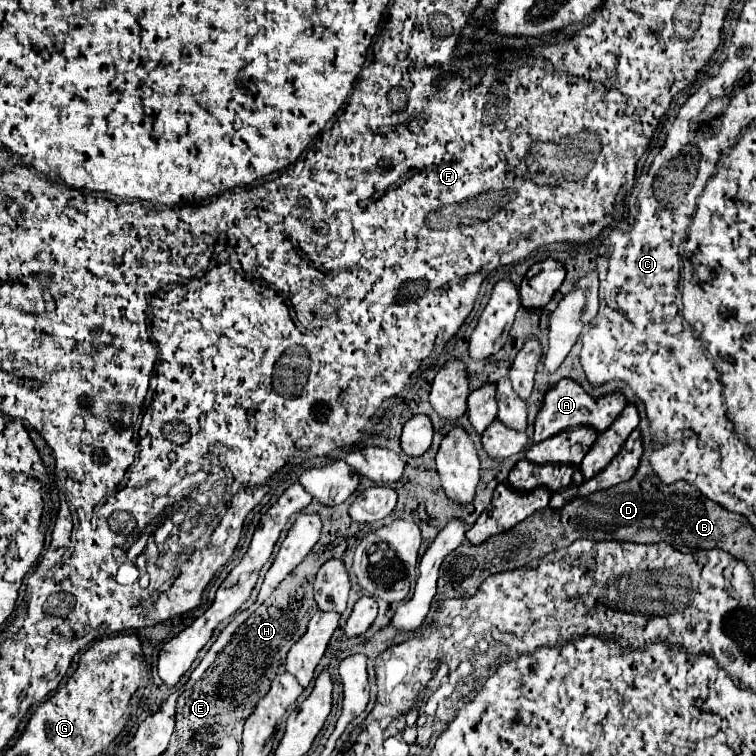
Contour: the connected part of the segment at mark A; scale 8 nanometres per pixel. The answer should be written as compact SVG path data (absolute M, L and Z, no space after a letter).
M565 378L561 382L557 382L547 394L545 394L545 400L543 400L543 406L537 414L537 420L535 420L535 434L533 434L533 442L541 442L541 440L547 440L551 436L555 436L557 432L563 432L563 430L569 430L569 428L575 428L575 426L587 426L587 428L593 428L597 432L603 432L607 430L613 420L621 414L621 410L625 408L625 398L621 392L615 392L611 396L603 396L603 398L591 398L577 382Z

